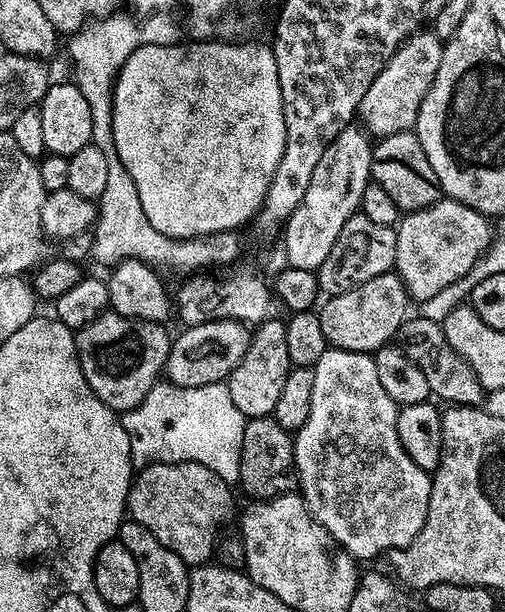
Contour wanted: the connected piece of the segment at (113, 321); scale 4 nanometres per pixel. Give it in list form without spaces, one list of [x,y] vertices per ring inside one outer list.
[[[111,310],[102,313],[97,320],[90,322],[87,326],[79,329],[76,336],[76,351],[80,354],[80,365],[82,370],[86,374],[86,382],[90,382],[90,390],[94,390],[94,394],[98,399],[106,406],[110,406],[113,412],[117,414],[123,414],[136,408],[146,398],[146,394],[150,394],[150,390],[161,379],[162,373],[165,371],[168,363],[168,352],[172,349],[172,340],[170,335],[168,336],[167,327],[164,324],[155,324],[154,322],[146,322],[145,320],[131,320],[125,316],[120,316],[117,312]]]

